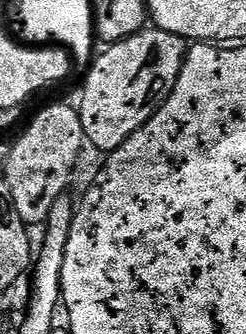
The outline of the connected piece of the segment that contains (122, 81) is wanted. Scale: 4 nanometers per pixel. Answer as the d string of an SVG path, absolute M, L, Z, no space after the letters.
M144 29L120 43L110 44L104 51L107 52L96 57L87 75L83 107L80 106L78 112L86 142L102 153L110 153L148 123L173 93L183 72L185 43L168 31Z

